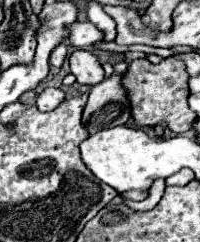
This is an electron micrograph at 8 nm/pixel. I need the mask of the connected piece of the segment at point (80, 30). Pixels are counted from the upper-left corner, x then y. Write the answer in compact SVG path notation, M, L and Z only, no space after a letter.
M90 21L70 25L70 43L76 49L90 49L92 45L96 45L100 41L104 41L104 33Z

